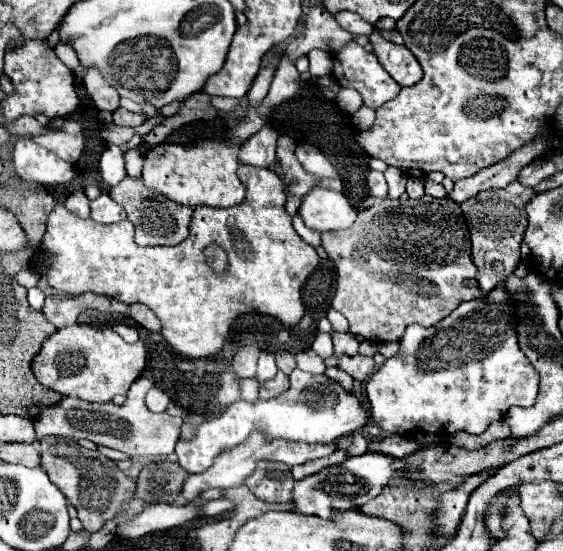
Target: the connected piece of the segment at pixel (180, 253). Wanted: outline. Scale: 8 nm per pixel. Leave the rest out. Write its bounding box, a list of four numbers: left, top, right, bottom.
[40,166,320,360]

